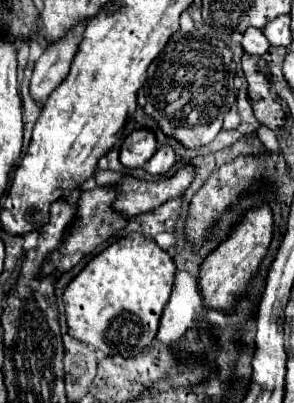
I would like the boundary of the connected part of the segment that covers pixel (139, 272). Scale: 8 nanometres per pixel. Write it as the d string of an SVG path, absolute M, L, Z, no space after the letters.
M128 233L98 253L66 285L64 307L68 335L104 351L108 357L134 357L150 347L164 305L168 303L176 265L150 237Z

